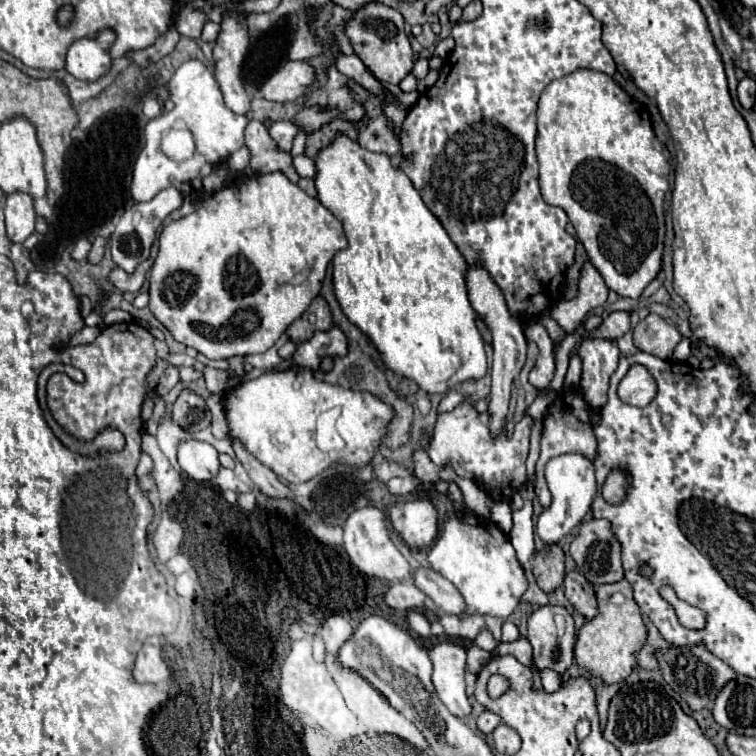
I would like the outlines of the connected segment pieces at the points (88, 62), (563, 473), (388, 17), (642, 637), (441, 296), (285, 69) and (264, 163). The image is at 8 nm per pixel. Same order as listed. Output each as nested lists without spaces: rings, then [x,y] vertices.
[[[100,30],[94,38],[78,38],[66,52],[66,70],[84,82],[94,82],[108,74],[112,66],[110,46],[114,44],[114,30]]]
[[[564,454],[556,456],[546,464],[544,470],[548,490],[552,494],[552,504],[538,516],[536,532],[544,544],[560,544],[566,534],[572,532],[576,524],[588,514],[590,502],[596,494],[596,482],[594,482],[594,464],[580,454]]]
[[[380,2],[366,4],[348,22],[346,34],[350,36],[358,58],[366,64],[366,68],[378,80],[384,80],[390,84],[400,84],[400,80],[412,72],[414,56],[412,56],[412,48],[410,48],[410,42],[408,42],[406,30],[404,30],[404,18],[398,10],[384,6]]]
[[[626,578],[614,584],[602,584],[596,588],[598,598],[598,618],[592,618],[582,626],[578,632],[576,648],[574,648],[574,660],[580,668],[586,668],[594,678],[602,680],[604,684],[616,684],[630,676],[636,654],[646,642],[646,626],[640,616],[640,608],[634,602],[634,596],[630,592],[630,584]]]
[[[336,134],[334,142],[328,148],[324,148],[322,152],[318,152],[314,162],[316,162],[316,168],[318,168],[318,176],[316,176],[314,182],[316,182],[320,202],[330,212],[334,212],[334,216],[342,222],[346,238],[348,238],[348,248],[340,250],[332,260],[334,292],[336,292],[336,298],[338,298],[346,318],[362,330],[362,334],[378,350],[386,368],[390,368],[392,372],[396,372],[404,378],[414,380],[426,394],[444,394],[448,390],[454,390],[458,384],[484,378],[484,374],[486,374],[486,352],[484,352],[484,340],[482,340],[482,336],[476,328],[476,312],[474,312],[474,308],[468,300],[468,290],[466,290],[468,264],[462,258],[462,254],[458,252],[458,248],[454,246],[454,242],[450,242],[450,236],[446,234],[446,230],[442,230],[442,224],[434,218],[434,214],[430,214],[430,210],[426,210],[426,204],[422,202],[422,198],[418,198],[418,190],[414,190],[414,186],[410,186],[410,178],[406,174],[402,174],[398,168],[394,168],[390,158],[386,158],[386,154],[374,154],[370,150],[362,150],[358,146],[358,142],[350,140],[344,134]]]
[[[286,62],[268,76],[260,90],[270,102],[292,102],[302,98],[312,82],[314,70],[306,62]]]
[[[250,120],[244,132],[246,148],[250,150],[250,168],[254,174],[270,174],[270,172],[282,172],[290,182],[297,184],[298,174],[292,166],[290,154],[270,138],[268,128],[258,122]]]

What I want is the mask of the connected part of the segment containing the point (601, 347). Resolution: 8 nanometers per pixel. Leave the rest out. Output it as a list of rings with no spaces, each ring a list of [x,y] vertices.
[[[584,340],[578,348],[578,356],[582,358],[582,380],[580,390],[586,396],[588,404],[598,410],[606,404],[608,382],[614,370],[618,368],[620,350],[616,342],[608,340]]]

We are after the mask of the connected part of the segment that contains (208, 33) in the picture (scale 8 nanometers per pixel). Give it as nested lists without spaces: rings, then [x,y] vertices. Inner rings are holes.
[[[206,22],[206,24],[204,24],[204,30],[202,30],[202,38],[200,38],[200,40],[204,40],[204,42],[216,42],[218,34],[220,34],[220,24]]]

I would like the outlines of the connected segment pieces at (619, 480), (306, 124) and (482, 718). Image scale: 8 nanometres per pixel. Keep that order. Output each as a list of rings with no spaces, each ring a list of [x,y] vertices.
[[[614,468],[608,476],[606,476],[606,482],[602,486],[602,496],[608,504],[620,504],[626,496],[626,490],[628,490],[628,472],[620,470],[620,468]]]
[[[317,106],[305,108],[299,112],[293,122],[303,128],[306,132],[318,130],[321,126],[331,122],[338,117],[338,110],[320,110]]]
[[[486,710],[486,712],[482,712],[482,714],[476,718],[476,726],[478,726],[478,730],[480,730],[482,734],[490,734],[490,732],[494,732],[498,724],[500,724],[498,714],[488,712],[488,710]]]

